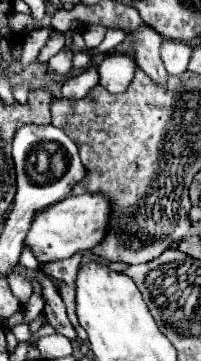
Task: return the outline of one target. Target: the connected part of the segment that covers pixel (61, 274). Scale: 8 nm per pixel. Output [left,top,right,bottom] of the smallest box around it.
[40,253,88,343]

